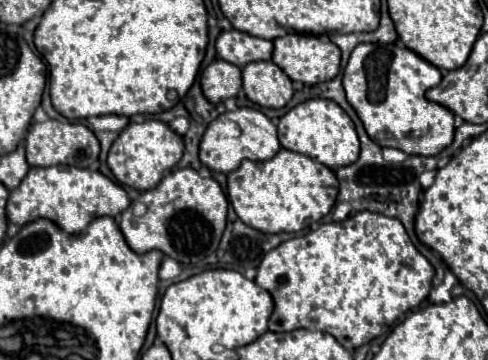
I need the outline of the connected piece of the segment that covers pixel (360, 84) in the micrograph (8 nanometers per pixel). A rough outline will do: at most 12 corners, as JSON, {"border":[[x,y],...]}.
{"border":[[358,44],[346,100],[382,148],[436,156],[454,114],[424,98],[436,66]]}

